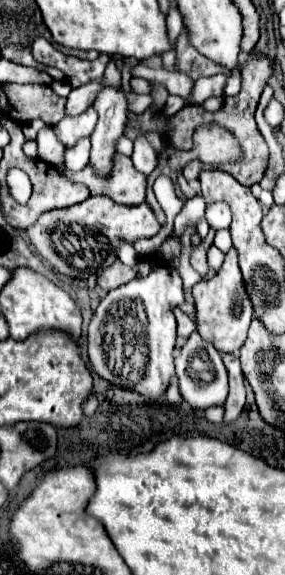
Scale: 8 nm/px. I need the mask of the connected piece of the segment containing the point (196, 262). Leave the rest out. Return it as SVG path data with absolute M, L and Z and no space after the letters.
M198 244L198 246L192 248L190 266L192 266L196 272L208 272L208 266L206 266L206 246L202 248L202 246Z

